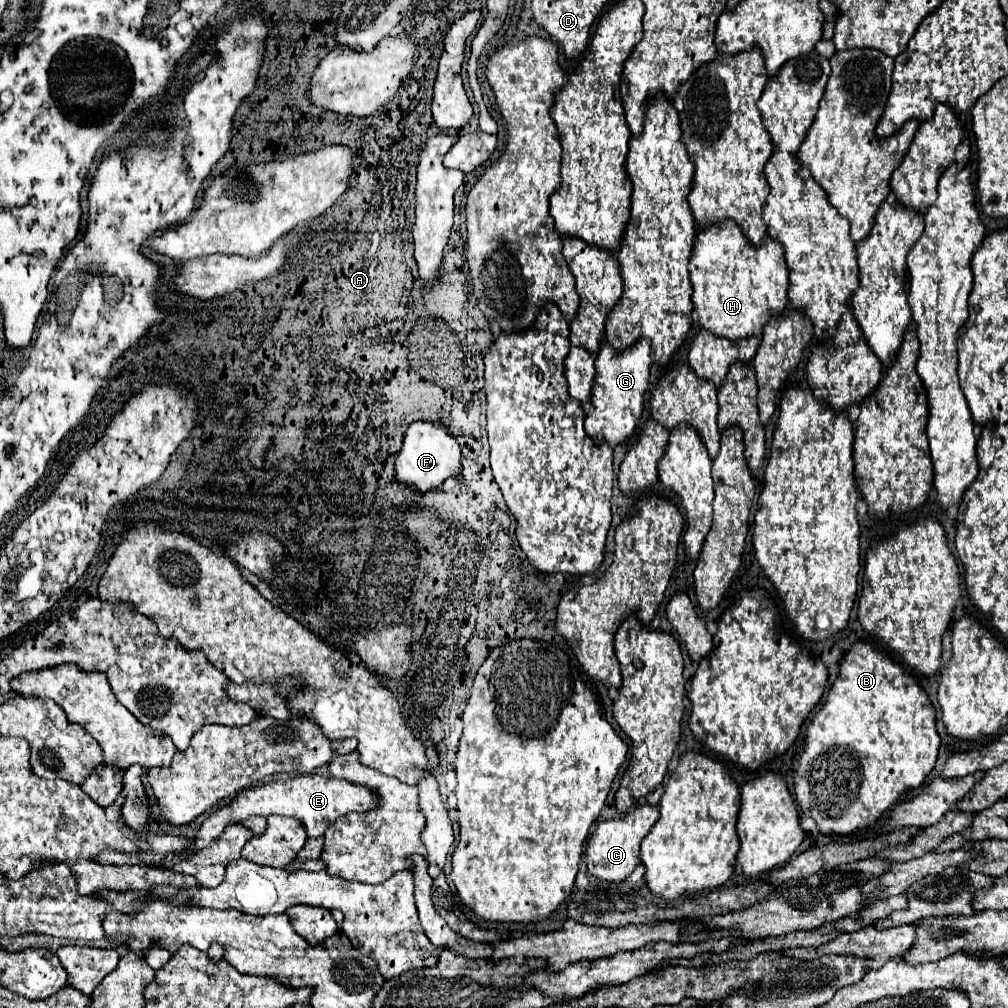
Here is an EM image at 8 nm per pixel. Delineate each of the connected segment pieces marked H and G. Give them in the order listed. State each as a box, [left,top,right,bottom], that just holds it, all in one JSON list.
[[688,220,788,340],[584,338,650,446]]

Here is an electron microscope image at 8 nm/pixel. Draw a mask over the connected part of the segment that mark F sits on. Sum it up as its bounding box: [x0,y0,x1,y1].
[396,422,462,494]

